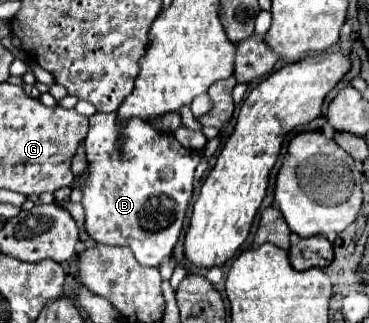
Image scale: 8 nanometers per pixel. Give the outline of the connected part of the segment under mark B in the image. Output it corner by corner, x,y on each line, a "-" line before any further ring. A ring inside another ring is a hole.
95,113
89,117
85,151
91,169
87,185
83,187
81,205
85,209
85,227
89,235
101,245
129,247
141,265
159,267
163,259
171,257
181,235
185,211
193,195
193,171
199,163
201,151
185,149
177,143
173,133
157,131
143,119
131,119
127,125
119,125
117,113

